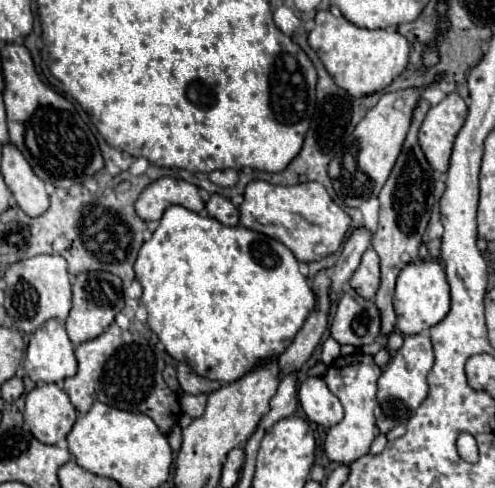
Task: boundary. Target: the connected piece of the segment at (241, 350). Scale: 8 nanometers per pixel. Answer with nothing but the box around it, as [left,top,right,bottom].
[134,205,314,385]

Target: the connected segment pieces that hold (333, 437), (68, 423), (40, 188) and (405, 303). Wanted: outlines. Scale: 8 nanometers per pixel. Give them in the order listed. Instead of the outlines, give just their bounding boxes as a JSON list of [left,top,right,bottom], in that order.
[[324,353,382,465],[24,383,76,445],[2,143,50,217],[394,259,450,335]]

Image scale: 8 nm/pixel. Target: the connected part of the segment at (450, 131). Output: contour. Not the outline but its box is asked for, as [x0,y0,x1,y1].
[418,93,468,171]

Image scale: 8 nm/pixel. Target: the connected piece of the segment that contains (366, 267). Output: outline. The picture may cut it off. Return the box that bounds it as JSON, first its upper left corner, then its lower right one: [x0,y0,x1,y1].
[350,249,380,299]

